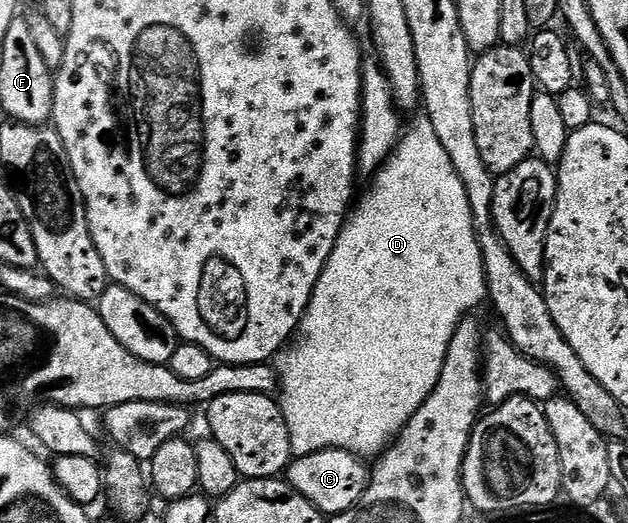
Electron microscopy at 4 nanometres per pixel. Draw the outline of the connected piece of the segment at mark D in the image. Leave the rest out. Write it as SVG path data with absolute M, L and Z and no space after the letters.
M418 115L414 121L414 130L409 133L410 130L401 138L390 158L382 164L382 168L373 174L371 181L374 182L371 183L370 190L363 195L359 205L357 202L353 206L352 212L347 216L346 223L332 247L332 255L328 255L328 263L312 291L312 299L298 327L296 340L276 358L276 372L280 394L282 393L282 397L280 396L282 414L288 423L288 431L292 435L295 450L343 449L363 459L377 458L402 432L402 428L410 422L412 415L420 411L424 399L428 399L428 395L436 387L440 371L444 367L444 359L448 355L448 343L452 343L456 327L481 301L483 304L487 300L484 259L480 255L480 243L476 243L476 231L472 227L472 207L468 207L464 183L460 183L460 175L456 175L456 167L452 167L448 151L444 151L440 138L436 136L436 127L432 127L432 119Z

